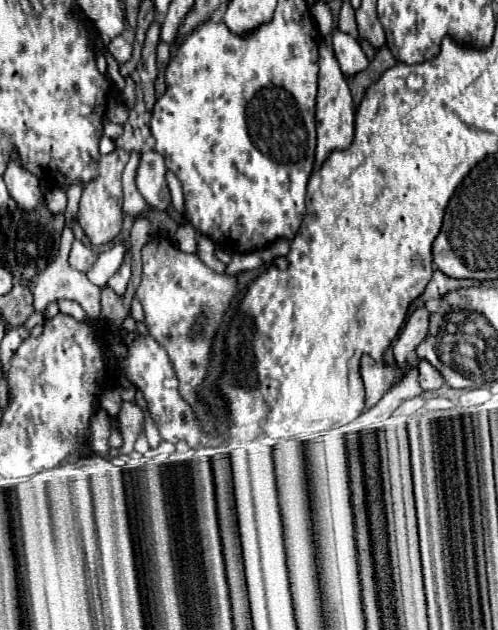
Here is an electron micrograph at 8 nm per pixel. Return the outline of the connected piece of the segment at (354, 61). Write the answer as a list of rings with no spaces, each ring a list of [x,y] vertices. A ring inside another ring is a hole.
[[[335,31],[333,33],[333,51],[335,51],[335,57],[341,65],[341,71],[347,75],[347,77],[353,77],[357,75],[359,71],[363,71],[365,67],[369,65],[369,59],[365,57],[365,53],[361,51],[361,45],[355,37],[343,33],[343,31]]]

